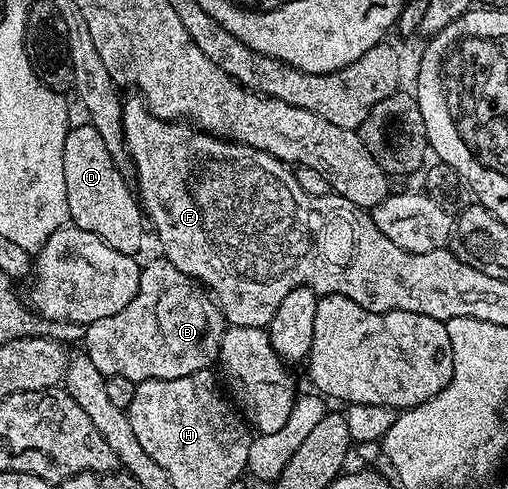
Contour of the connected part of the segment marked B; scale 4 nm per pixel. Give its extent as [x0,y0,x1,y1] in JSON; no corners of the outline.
[84,258,228,382]

